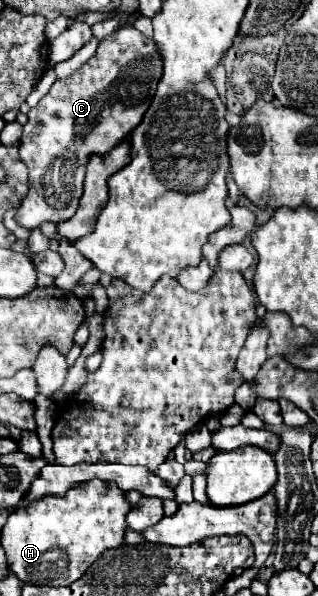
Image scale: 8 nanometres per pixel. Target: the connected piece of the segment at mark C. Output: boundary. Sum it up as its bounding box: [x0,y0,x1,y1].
[16,24,164,230]

